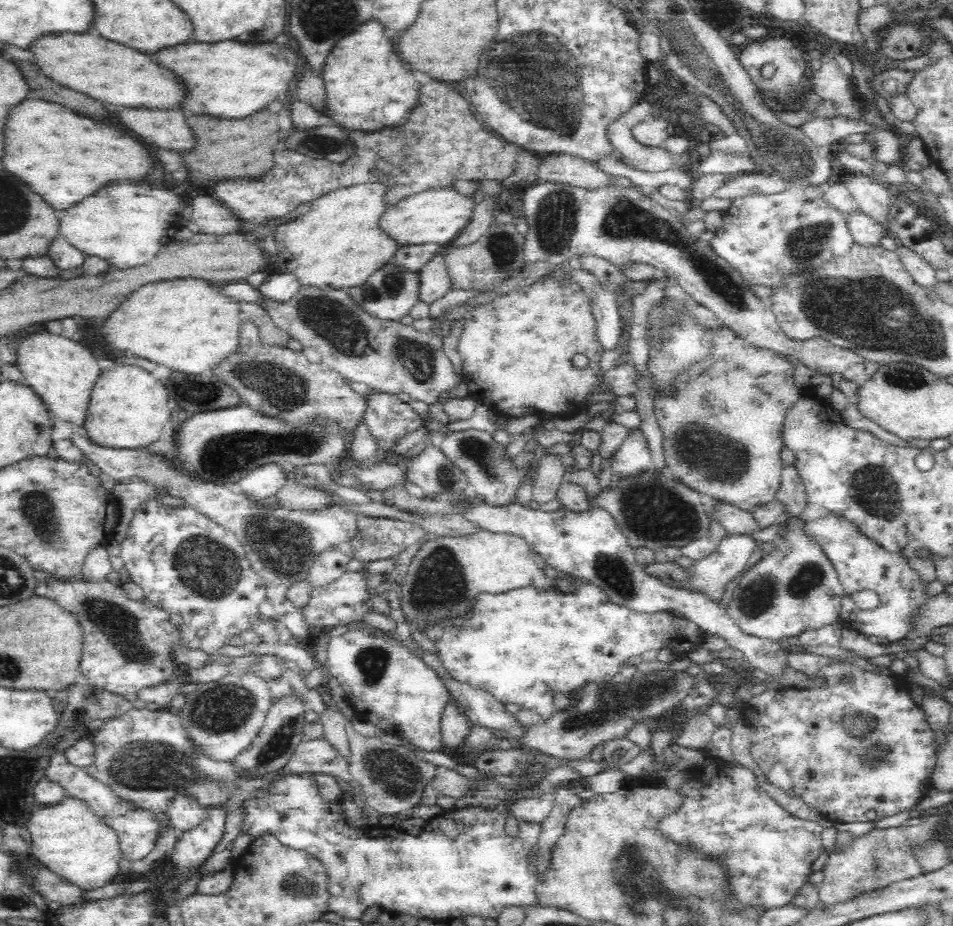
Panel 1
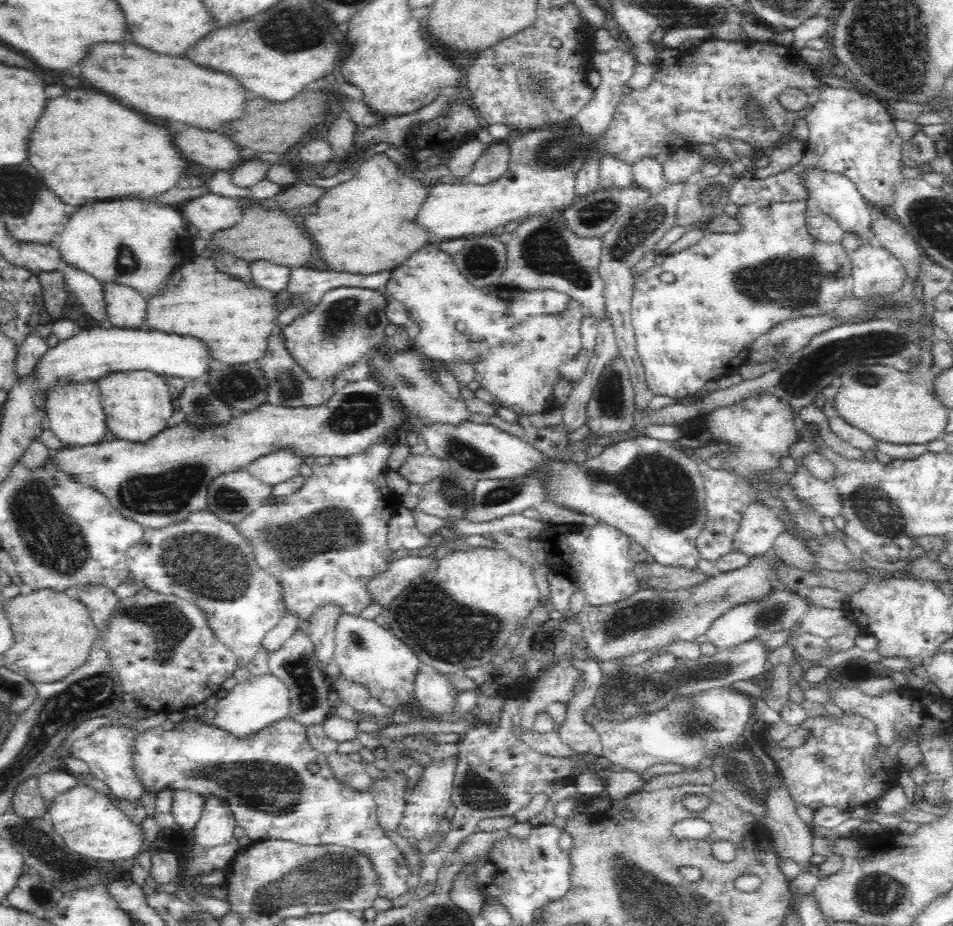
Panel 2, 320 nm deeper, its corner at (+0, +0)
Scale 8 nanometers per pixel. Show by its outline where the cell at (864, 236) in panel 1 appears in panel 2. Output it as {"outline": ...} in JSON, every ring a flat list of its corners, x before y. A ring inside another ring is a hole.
{"outline":[[863,241,851,255,853,286,851,293,869,297,876,293,892,294,902,288,905,268,882,245]]}

